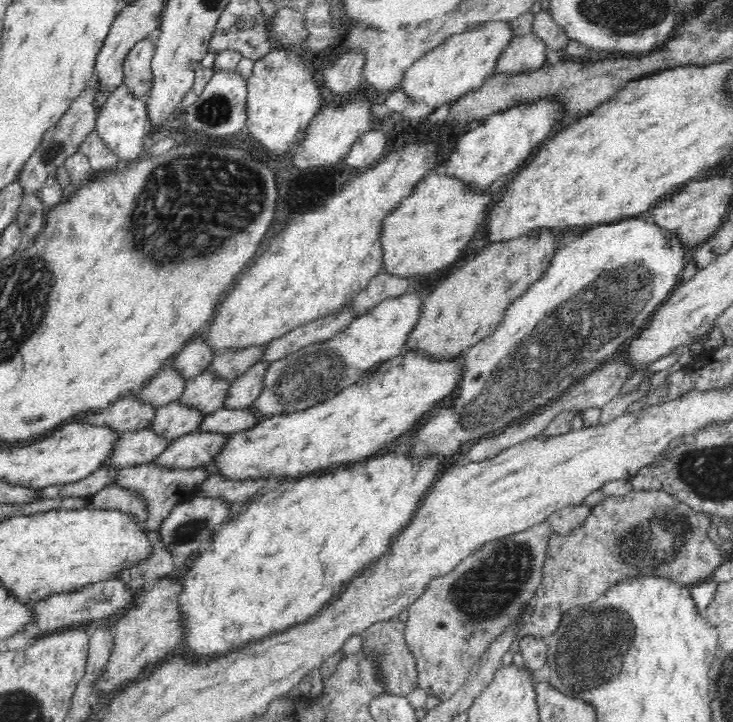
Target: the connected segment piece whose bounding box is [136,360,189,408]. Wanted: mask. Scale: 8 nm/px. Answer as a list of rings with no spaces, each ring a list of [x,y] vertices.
[[[175,361],[168,362],[162,370],[155,374],[142,390],[136,394],[141,394],[146,403],[150,403],[158,408],[169,403],[180,401],[189,379],[175,365]]]

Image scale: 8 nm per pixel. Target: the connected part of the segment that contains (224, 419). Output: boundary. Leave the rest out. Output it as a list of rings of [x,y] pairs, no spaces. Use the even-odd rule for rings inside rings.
[[[223,407],[216,413],[206,416],[202,431],[240,433],[256,428],[265,416],[254,407]]]

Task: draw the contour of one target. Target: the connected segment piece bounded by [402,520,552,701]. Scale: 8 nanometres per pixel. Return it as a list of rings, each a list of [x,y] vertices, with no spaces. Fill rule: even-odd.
[[[544,520],[527,530],[478,546],[472,554],[457,562],[452,570],[432,579],[422,594],[406,607],[408,619],[403,622],[404,644],[416,663],[417,684],[428,695],[435,695],[442,701],[448,700],[467,680],[471,668],[496,640],[496,636],[519,616],[522,607],[540,586],[544,550],[551,532],[549,521]]]

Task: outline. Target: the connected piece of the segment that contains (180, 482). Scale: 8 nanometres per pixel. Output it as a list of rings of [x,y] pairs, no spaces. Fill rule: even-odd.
[[[150,462],[144,465],[130,466],[119,470],[118,484],[139,490],[149,506],[149,515],[145,519],[148,531],[154,535],[160,534],[164,522],[168,520],[172,510],[177,504],[190,498],[196,492],[198,486],[205,483],[210,475],[206,470],[206,465],[199,465],[190,468],[174,468]]]

